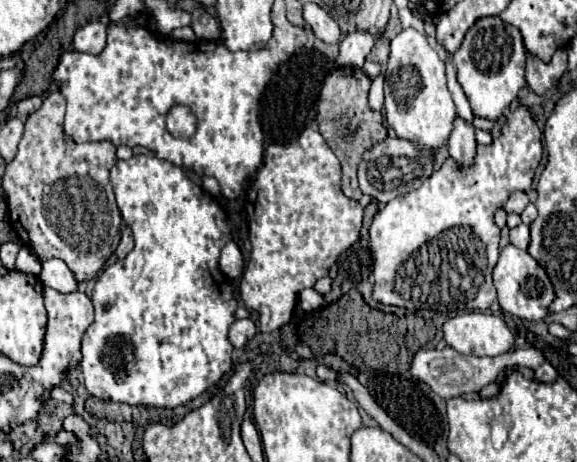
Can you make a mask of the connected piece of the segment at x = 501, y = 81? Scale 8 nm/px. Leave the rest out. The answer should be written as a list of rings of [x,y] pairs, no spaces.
[[[485,16],[467,30],[467,36],[459,46],[459,52],[455,52],[453,62],[457,66],[457,80],[475,116],[497,120],[517,98],[517,92],[525,86],[525,54],[527,50],[521,32],[515,26],[513,34],[507,32],[505,22],[499,16]]]

